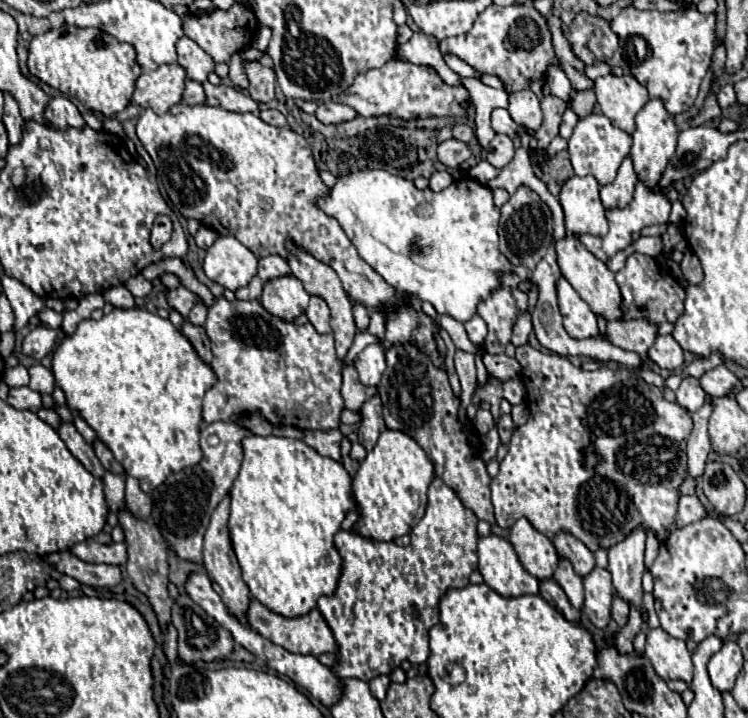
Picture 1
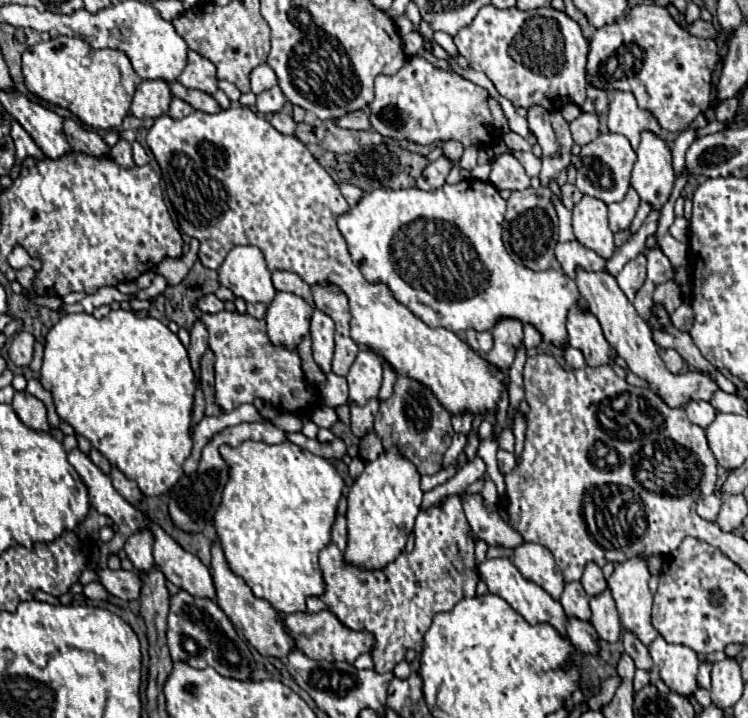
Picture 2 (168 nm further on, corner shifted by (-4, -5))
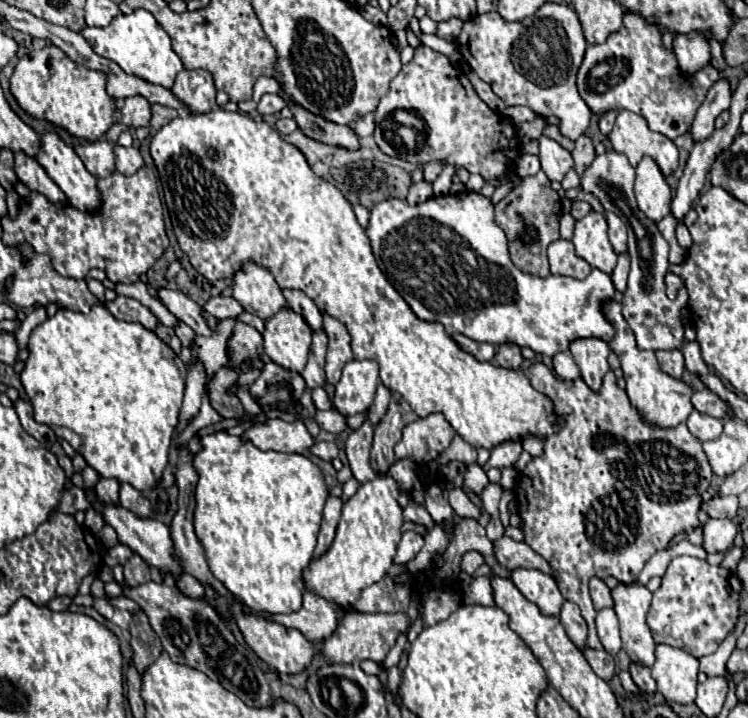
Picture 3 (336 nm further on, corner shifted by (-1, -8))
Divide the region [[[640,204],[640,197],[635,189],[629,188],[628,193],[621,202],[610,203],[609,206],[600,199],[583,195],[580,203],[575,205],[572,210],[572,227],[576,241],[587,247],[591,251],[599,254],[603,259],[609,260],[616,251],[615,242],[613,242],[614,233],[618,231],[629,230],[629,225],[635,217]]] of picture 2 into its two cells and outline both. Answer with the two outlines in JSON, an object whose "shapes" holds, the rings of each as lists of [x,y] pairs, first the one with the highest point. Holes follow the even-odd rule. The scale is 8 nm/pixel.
{"shapes":[[[[629,188],[621,202],[613,202],[608,206],[608,225],[612,233],[629,230],[640,204],[640,197],[635,189]]],[[[583,195],[572,210],[572,227],[576,241],[609,260],[616,251],[614,233],[608,225],[608,206],[600,199]]]]}

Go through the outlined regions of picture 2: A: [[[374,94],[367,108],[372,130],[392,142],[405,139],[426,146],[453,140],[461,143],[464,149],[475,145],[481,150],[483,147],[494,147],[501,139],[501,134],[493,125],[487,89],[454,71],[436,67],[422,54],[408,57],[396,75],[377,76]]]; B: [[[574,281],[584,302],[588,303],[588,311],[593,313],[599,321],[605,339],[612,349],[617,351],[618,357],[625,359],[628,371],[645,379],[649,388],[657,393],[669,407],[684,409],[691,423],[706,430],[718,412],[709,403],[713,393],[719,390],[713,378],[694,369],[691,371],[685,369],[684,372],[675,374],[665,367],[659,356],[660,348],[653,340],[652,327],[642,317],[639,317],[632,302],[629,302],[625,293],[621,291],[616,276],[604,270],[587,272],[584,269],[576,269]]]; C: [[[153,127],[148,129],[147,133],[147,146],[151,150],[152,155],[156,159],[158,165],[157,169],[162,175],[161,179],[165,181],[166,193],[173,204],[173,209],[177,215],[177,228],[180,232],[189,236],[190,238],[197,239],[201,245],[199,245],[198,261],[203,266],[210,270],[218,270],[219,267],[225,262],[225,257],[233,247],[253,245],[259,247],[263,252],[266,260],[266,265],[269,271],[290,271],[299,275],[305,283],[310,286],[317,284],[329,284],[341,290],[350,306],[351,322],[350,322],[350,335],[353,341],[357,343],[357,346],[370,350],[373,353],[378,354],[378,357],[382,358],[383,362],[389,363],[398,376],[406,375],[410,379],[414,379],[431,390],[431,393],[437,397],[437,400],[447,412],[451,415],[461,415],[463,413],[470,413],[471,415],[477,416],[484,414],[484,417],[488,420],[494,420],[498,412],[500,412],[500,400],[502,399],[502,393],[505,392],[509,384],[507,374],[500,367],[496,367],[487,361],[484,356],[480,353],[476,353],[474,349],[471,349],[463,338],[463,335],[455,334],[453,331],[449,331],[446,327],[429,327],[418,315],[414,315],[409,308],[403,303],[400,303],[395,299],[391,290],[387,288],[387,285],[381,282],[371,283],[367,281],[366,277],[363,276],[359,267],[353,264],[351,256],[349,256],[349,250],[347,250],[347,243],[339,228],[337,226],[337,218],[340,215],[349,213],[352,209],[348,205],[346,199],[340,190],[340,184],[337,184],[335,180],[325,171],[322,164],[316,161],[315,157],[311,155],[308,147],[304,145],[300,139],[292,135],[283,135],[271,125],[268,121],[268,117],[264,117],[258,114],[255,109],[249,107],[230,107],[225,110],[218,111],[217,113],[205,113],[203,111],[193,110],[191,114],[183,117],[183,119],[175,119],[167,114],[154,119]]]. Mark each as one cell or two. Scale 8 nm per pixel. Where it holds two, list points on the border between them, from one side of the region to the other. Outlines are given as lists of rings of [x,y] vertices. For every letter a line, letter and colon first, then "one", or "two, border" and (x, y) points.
A: one
B: two, border (708, 401), (692, 399), (687, 403), (685, 409)
C: one

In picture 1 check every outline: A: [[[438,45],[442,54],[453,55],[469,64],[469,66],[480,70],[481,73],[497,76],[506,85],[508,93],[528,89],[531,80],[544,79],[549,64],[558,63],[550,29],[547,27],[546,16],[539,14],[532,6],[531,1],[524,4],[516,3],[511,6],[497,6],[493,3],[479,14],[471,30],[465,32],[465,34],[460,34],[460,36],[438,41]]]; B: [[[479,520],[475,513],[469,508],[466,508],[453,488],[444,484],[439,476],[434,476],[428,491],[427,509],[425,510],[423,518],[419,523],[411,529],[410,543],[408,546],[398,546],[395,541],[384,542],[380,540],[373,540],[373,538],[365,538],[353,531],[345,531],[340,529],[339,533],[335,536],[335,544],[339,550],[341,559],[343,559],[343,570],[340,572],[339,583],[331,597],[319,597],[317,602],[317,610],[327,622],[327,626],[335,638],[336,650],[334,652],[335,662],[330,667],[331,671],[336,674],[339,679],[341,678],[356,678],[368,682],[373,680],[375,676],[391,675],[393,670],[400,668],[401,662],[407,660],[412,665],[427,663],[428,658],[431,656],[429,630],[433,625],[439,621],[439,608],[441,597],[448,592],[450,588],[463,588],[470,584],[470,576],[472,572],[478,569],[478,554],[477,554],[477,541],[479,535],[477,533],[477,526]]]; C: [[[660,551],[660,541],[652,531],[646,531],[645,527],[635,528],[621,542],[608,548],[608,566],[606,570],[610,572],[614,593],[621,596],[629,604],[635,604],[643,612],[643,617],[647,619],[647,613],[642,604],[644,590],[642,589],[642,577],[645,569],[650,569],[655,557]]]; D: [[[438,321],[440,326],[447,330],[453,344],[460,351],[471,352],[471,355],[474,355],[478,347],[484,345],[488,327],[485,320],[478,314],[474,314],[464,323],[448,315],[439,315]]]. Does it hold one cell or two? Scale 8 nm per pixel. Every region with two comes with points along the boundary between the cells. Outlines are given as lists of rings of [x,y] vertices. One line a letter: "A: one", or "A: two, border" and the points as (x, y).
A: one
B: one
C: two, border (647, 532), (645, 552), (643, 554), (643, 563), (646, 568)
D: two, border (464, 323), (463, 327), (468, 338), (478, 346)

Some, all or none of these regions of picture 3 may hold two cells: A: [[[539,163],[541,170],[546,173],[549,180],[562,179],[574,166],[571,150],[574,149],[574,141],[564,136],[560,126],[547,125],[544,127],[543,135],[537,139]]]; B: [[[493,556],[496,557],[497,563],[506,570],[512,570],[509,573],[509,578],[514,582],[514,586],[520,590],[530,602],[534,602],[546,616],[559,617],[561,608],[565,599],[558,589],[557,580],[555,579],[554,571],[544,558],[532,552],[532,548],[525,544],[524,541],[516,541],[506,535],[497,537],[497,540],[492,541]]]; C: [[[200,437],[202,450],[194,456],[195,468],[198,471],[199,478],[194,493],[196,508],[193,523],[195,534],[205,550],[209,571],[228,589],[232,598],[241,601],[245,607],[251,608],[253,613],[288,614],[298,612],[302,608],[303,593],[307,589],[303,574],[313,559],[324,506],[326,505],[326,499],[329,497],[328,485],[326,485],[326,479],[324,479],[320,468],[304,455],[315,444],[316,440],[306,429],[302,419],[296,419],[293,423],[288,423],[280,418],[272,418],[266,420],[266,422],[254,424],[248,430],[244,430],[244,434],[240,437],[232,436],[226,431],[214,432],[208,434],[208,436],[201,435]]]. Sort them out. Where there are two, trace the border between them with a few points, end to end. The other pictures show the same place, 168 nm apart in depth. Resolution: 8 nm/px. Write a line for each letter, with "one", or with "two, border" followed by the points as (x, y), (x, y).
A: two, border (543, 135), (555, 139), (570, 151)
B: two, border (511, 569), (516, 567), (532, 567), (553, 576)
C: two, border (239, 438), (250, 441), (264, 450), (271, 449), (273, 451), (303, 454)

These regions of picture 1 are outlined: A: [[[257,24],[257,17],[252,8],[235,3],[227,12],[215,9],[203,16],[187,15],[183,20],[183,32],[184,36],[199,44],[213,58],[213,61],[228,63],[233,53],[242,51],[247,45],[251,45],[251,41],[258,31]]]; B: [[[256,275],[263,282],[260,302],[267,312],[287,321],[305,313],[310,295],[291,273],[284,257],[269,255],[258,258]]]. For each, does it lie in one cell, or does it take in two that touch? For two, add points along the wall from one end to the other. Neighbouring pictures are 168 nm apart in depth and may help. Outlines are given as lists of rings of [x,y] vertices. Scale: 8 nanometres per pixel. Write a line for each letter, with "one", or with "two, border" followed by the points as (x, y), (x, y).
A: one
B: two, border (291, 274), (278, 275), (267, 279), (263, 283)

